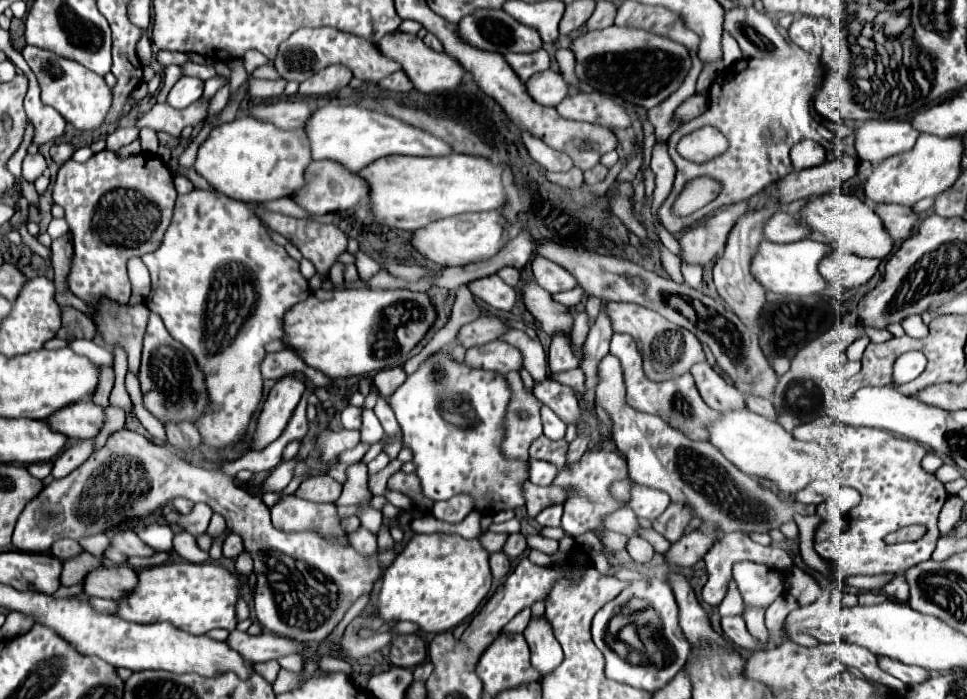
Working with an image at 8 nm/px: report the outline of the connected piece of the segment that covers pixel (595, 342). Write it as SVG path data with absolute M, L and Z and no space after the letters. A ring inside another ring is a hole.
M601 300L601 308L599 308L599 316L595 318L591 330L589 330L589 336L587 336L587 352L585 352L585 362L581 362L581 368L587 376L587 400L589 404L593 404L593 392L591 392L591 386L595 382L595 362L601 360L607 352L609 352L609 340L613 336L613 330L611 330L611 322L607 318L607 302Z

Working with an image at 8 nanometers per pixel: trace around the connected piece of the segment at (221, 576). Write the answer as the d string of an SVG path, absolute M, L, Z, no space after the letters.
M175 562L175 564L161 564L143 568L137 572L137 586L127 594L127 598L117 600L115 616L151 624L151 622L171 622L179 626L179 630L187 630L189 634L201 636L213 628L235 630L235 604L239 592L239 580L213 562L207 564L191 564L191 562Z

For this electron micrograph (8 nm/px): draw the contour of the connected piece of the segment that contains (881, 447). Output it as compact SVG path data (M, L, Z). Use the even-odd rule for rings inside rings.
M831 416L817 418L813 424L807 422L803 426L797 426L793 430L793 436L797 440L817 442L827 452L837 454L835 460L859 466L859 480L855 490L861 494L861 504L857 506L857 510L849 512L851 516L849 532L831 536L829 540L815 544L815 552L823 560L829 560L837 566L835 576L841 588L847 584L849 576L883 574L883 572L899 574L909 566L915 566L931 558L939 538L937 516L947 498L947 492L933 474L929 476L929 472L923 470L921 460L925 458L927 450L919 442L897 438L891 432L879 430L879 428L849 426ZM913 524L921 524L927 528L923 538L911 544L883 542L883 538L889 532L895 532L903 526L913 526Z

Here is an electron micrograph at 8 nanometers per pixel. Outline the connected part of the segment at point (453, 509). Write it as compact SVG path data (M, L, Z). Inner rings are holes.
M457 494L455 498L449 498L445 502L435 502L433 516L437 520L457 524L463 522L465 516L473 510L475 510L475 498L471 498L469 494Z

